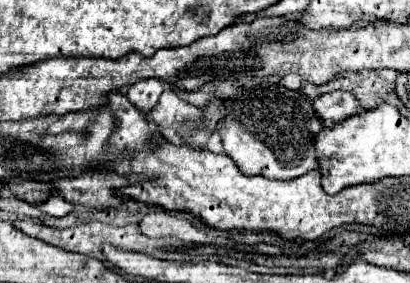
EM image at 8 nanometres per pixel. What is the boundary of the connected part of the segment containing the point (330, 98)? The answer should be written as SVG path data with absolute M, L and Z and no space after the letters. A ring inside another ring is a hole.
M330 92L330 94L322 94L320 98L316 98L312 102L312 106L314 106L318 118L322 118L324 124L346 120L348 116L356 114L356 110L360 108L358 100L350 92Z

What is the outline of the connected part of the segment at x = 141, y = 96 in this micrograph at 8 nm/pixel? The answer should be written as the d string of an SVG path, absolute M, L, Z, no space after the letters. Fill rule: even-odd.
M138 80L136 84L132 84L128 88L128 100L142 112L142 114L150 114L150 110L158 104L158 98L164 90L162 80Z

